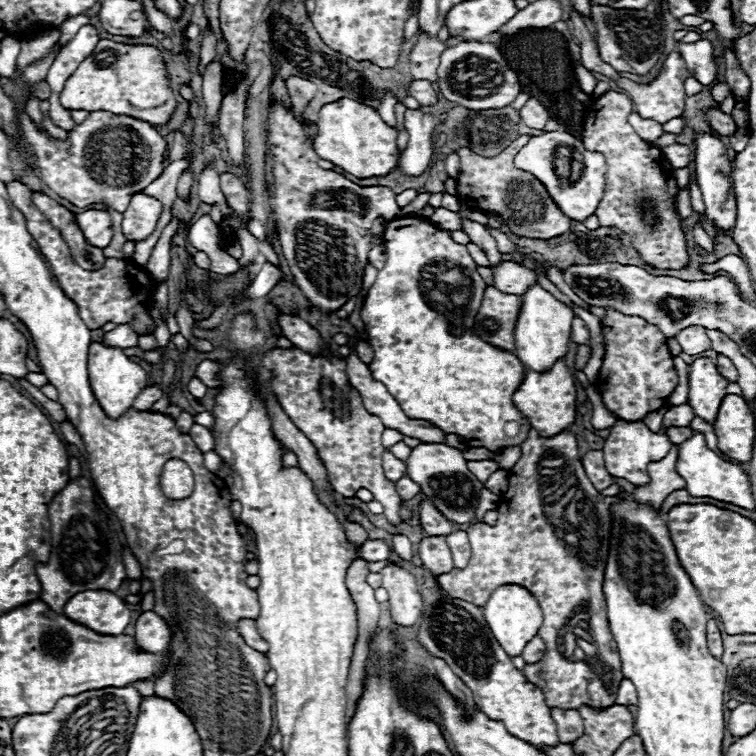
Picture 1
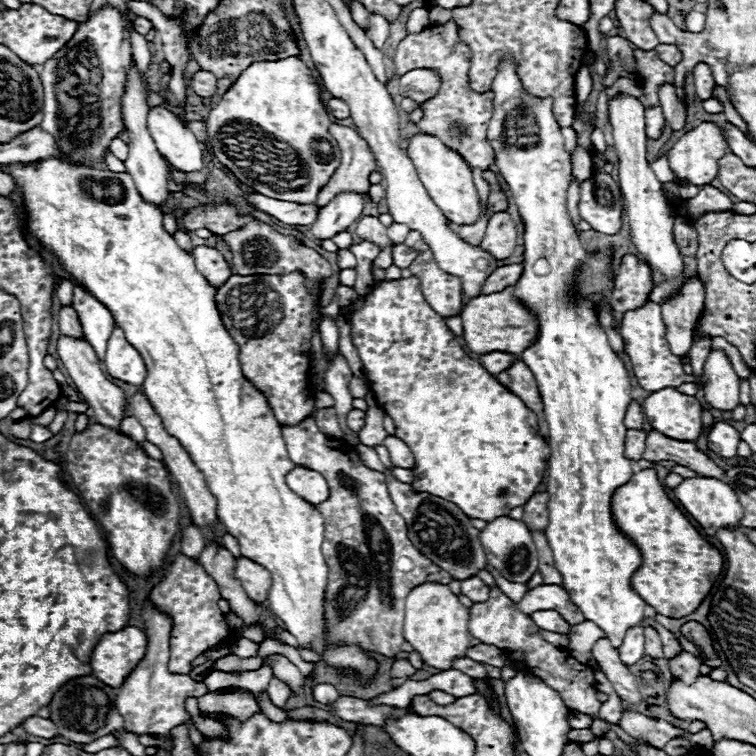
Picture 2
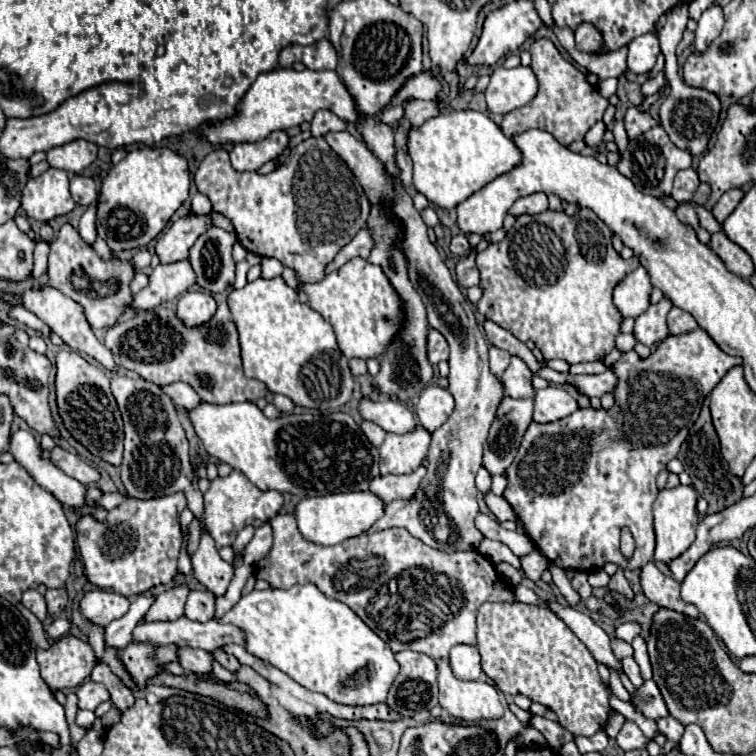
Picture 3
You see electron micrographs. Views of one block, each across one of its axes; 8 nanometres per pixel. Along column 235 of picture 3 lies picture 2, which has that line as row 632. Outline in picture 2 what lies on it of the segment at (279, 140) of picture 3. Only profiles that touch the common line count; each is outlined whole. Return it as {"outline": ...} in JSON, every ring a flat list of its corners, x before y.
{"outline":[[148,598,144,600,142,618,144,618,144,632,148,638,146,654,140,660,140,664,134,668,134,672,126,678,126,682,118,688,116,706,120,708,120,714,124,718,124,728,128,732,164,736,174,726,188,720,186,706,184,706,186,698,188,696,200,698,202,694,206,694,206,686,204,686,204,682,192,682,188,674,170,674,168,672,168,656,170,656,168,634,172,628,172,620,154,612]]}

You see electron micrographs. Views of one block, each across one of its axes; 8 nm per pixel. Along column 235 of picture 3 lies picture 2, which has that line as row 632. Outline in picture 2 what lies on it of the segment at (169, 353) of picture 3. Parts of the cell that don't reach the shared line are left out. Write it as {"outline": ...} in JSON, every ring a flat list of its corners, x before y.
{"outline":[[306,418,296,426,282,426,282,438,288,446,288,456,296,466,306,466,320,472,330,488,328,500,316,504,316,510,322,514,326,522,326,536,322,542,322,554,326,566,330,570,328,584,324,590,324,618,326,618,326,640,328,644,358,644,362,650,384,654,386,658,394,658,402,652,402,620,404,620,404,600,408,592,416,584,424,582,440,582,450,584,452,576,442,568,436,568,418,548,408,540,406,522,396,512,394,502,388,494,386,480,382,472,370,470,358,458,358,452,346,442,338,438,324,436,314,418]]}

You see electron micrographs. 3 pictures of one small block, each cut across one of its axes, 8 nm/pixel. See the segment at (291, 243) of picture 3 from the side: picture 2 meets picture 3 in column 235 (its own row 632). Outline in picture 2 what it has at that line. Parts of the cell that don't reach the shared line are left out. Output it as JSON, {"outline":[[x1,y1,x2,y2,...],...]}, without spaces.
{"outline":[[184,554,176,556,176,560,168,566,166,576,160,578,160,582,154,586,154,590,150,594,152,604,162,614,172,618,170,660,168,660,168,670,171,673,189,674,195,656,216,646,228,634,224,614,218,608,220,598,222,596,218,592,218,584,204,572,204,568,200,564,188,560]]}

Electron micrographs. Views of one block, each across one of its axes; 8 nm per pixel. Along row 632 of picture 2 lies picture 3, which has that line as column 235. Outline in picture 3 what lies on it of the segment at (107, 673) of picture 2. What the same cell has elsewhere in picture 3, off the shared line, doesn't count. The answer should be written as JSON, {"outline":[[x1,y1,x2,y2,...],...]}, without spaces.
{"outline":[[276,68,264,72,256,78,256,82,248,88,244,98,236,106,236,114,218,122,206,122,196,128,196,132,212,146,224,144,242,144,242,142,258,142,264,140,270,132,288,130,292,126,300,126,300,122,310,122,314,112,320,108,332,110,346,122,356,122,360,114,356,112,356,104,350,92,344,88,342,80,334,70,292,70,292,68]]}

